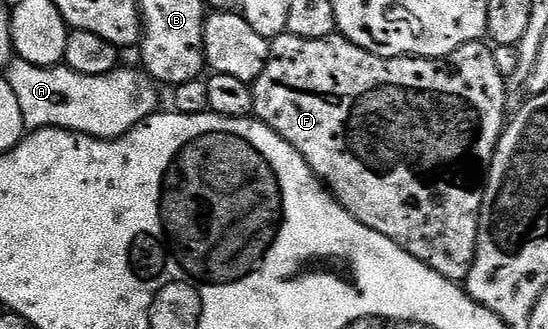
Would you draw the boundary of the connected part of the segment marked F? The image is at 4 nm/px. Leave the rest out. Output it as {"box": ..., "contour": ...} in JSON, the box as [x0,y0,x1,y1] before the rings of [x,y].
{"box":[251,32,510,284],"contour":[[[285,32],[271,39],[268,63],[262,76],[258,76],[255,82],[251,83],[251,89],[252,114],[259,121],[265,122],[274,132],[278,132],[282,140],[290,143],[304,157],[309,168],[317,178],[326,183],[337,202],[346,212],[350,212],[350,216],[354,216],[354,220],[394,240],[394,244],[410,252],[410,256],[425,262],[431,270],[438,272],[443,278],[448,278],[457,284],[467,279],[476,255],[476,237],[484,199],[484,187],[488,184],[488,170],[496,155],[496,145],[500,142],[500,135],[504,133],[506,125],[504,105],[507,104],[510,96],[506,78],[498,70],[493,47],[487,41],[466,44],[452,54],[447,54],[445,58],[383,58],[358,48],[358,44],[354,44],[339,32],[325,38],[299,38]]]}

